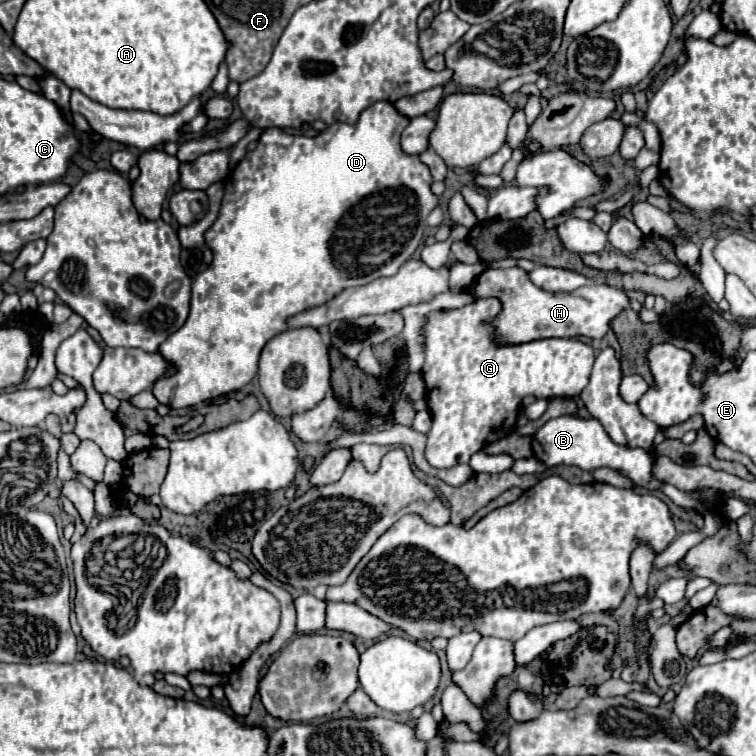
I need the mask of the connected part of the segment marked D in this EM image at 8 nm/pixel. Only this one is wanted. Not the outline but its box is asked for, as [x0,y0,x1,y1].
[152,101,438,409]

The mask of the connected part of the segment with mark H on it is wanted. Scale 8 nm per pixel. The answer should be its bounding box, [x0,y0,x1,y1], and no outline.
[470,267,630,343]

